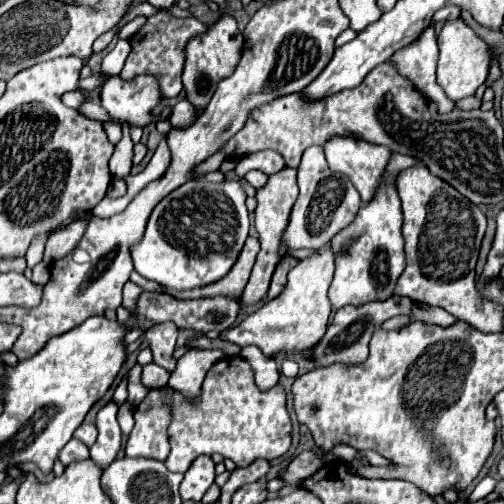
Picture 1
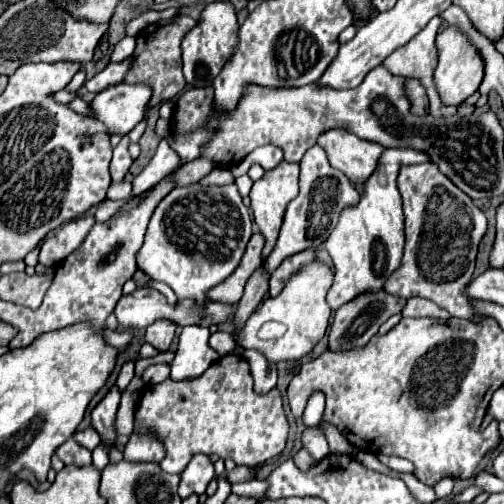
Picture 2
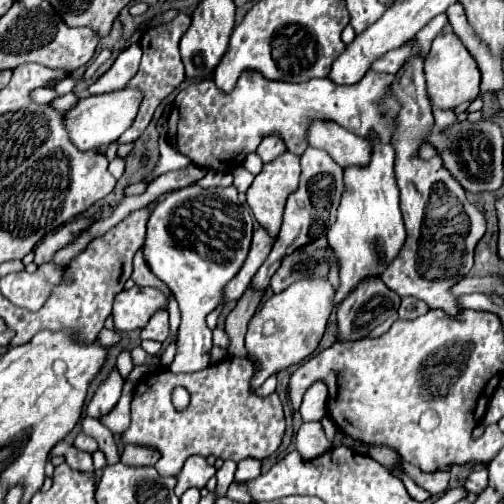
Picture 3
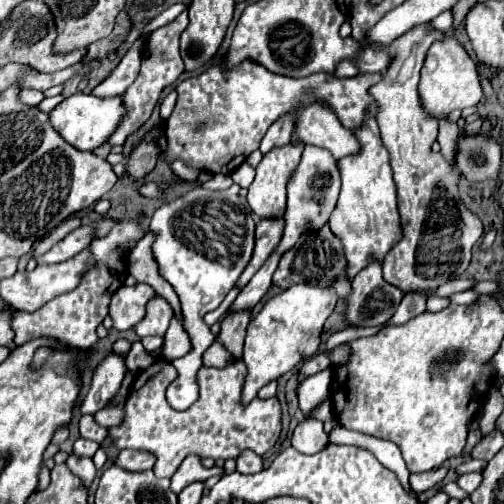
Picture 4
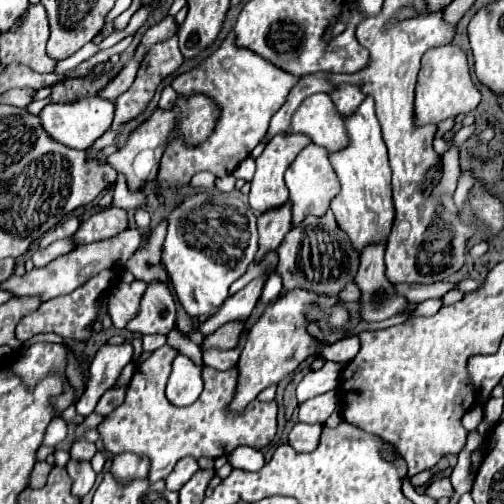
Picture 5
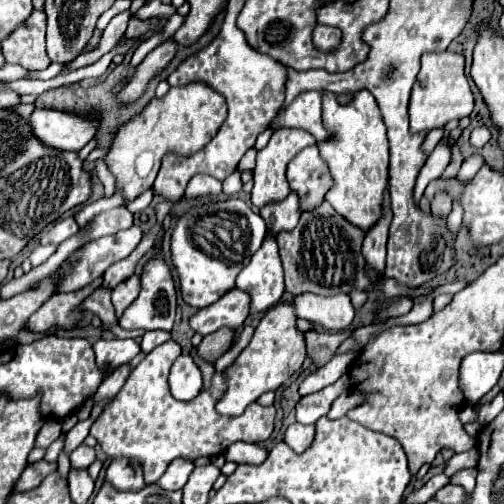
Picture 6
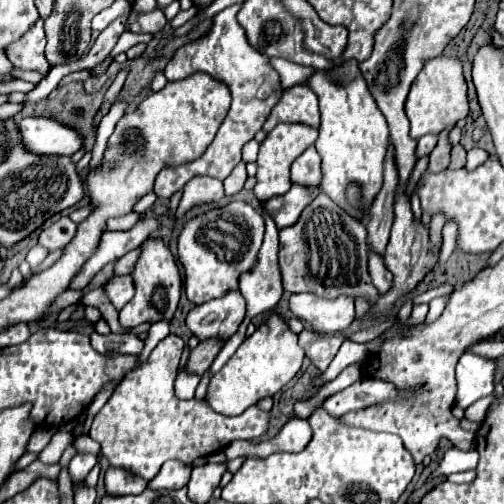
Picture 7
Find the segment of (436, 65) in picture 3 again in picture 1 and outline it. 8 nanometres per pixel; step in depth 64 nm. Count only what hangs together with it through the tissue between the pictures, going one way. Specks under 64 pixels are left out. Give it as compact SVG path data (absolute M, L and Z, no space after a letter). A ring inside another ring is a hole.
M454 20L454 22L444 24L438 36L438 48L440 48L440 60L438 60L436 78L442 90L446 92L446 96L452 102L472 96L478 90L478 86L484 84L488 76L490 58L492 58L490 46L480 36L476 36L476 32L464 20Z

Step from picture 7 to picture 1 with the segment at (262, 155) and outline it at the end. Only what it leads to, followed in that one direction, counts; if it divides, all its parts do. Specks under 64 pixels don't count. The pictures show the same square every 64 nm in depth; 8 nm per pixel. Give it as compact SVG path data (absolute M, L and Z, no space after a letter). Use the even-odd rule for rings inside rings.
M282 168L280 172L268 176L268 182L256 190L256 200L258 200L258 206L256 206L256 230L260 234L260 244L262 244L262 250L258 252L258 258L256 258L256 264L254 264L254 270L250 274L250 280L246 284L246 290L240 298L242 304L258 304L260 300L264 300L266 292L268 292L268 286L270 286L270 276L276 268L276 264L280 262L280 258L286 254L284 248L280 248L280 236L284 232L284 224L288 222L288 212L292 208L292 204L296 202L296 196L298 196L298 184L296 184L296 168Z

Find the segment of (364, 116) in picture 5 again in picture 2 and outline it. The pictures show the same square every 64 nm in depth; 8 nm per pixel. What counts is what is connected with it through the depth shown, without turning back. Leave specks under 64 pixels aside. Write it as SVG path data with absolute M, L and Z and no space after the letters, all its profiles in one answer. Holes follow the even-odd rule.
M384 148L376 170L362 182L362 194L358 204L346 206L340 214L336 228L330 232L324 248L334 260L336 276L328 292L328 304L346 304L360 292L384 288L384 276L392 274L400 264L404 248L404 214L402 200L396 186L400 166L428 162L428 154L414 149Z

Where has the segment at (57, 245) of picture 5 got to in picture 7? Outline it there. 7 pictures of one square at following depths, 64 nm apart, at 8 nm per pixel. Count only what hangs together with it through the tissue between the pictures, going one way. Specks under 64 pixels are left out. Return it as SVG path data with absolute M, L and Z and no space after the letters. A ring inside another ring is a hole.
M34 246L34 248L28 252L26 262L30 264L30 268L36 268L36 266L42 264L42 260L44 260L46 256L48 256L48 250L46 250L46 248L42 248L42 246Z

